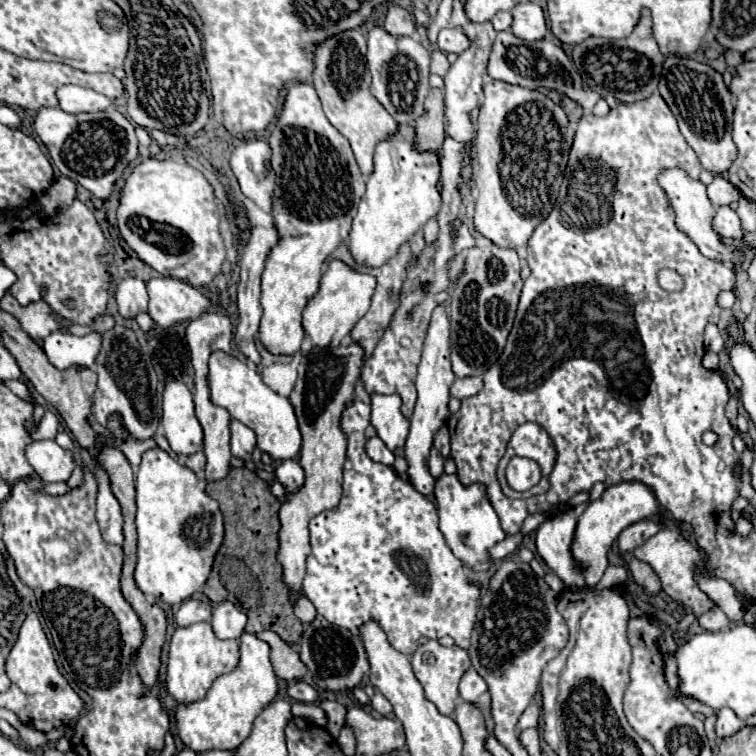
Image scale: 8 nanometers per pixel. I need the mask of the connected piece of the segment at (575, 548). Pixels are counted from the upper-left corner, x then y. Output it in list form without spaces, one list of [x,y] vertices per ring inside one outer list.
[[[638,481],[612,485],[602,493],[600,499],[592,501],[586,507],[586,511],[578,517],[578,525],[576,525],[576,533],[574,533],[570,551],[572,551],[576,565],[580,565],[588,587],[594,587],[602,579],[602,575],[608,567],[608,551],[610,551],[612,543],[618,539],[622,529],[640,519],[656,515],[656,513],[658,513],[658,503],[654,499],[654,493],[644,483],[638,483]]]

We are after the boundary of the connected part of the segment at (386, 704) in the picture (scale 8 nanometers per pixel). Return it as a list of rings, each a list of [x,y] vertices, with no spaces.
[[[376,691],[376,695],[372,697],[372,709],[374,711],[378,711],[380,715],[388,715],[390,711],[392,711],[392,705],[390,705],[390,701],[380,693],[380,691]]]

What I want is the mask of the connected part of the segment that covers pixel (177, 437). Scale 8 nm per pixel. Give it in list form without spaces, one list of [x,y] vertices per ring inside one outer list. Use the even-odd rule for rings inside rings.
[[[170,381],[162,397],[162,427],[176,455],[194,455],[204,447],[204,433],[194,415],[194,401],[188,387]]]

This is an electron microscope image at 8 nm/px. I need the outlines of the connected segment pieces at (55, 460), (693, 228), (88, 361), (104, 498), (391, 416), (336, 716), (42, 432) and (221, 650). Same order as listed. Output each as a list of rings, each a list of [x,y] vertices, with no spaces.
[[[34,441],[26,447],[26,457],[30,465],[34,467],[36,475],[44,483],[58,483],[58,481],[68,481],[72,469],[74,469],[74,459],[72,453],[62,449],[54,441]]]
[[[668,169],[668,171],[664,171],[658,177],[658,183],[668,193],[668,197],[672,201],[672,207],[676,211],[676,225],[678,225],[678,229],[684,231],[696,243],[696,247],[700,249],[700,253],[704,257],[720,259],[720,261],[732,261],[734,265],[742,265],[742,261],[744,261],[742,249],[738,249],[732,243],[726,243],[720,235],[716,235],[716,231],[712,231],[712,215],[716,215],[716,209],[712,207],[708,195],[706,195],[706,187],[700,181],[690,179],[680,169]]]
[[[56,331],[44,339],[44,353],[58,371],[66,371],[70,367],[92,369],[96,355],[100,353],[100,335],[102,333],[92,331],[84,337],[76,337]]]
[[[96,463],[96,477],[98,477],[98,505],[96,505],[96,519],[102,531],[102,537],[106,543],[122,545],[124,533],[122,533],[122,509],[118,499],[110,491],[108,475],[100,469]]]
[[[372,395],[372,425],[390,451],[404,447],[408,419],[400,411],[398,395]]]
[[[322,701],[320,707],[324,709],[324,713],[328,717],[326,731],[336,739],[336,735],[340,735],[340,729],[344,725],[344,711],[346,711],[346,707],[340,705],[338,701]]]
[[[46,411],[38,429],[32,431],[32,439],[54,439],[56,437],[56,429],[58,429],[58,419],[52,411]]]
[[[194,623],[190,627],[176,629],[170,641],[166,689],[180,705],[196,703],[196,699],[204,699],[214,679],[228,671],[234,671],[238,661],[240,661],[240,643],[234,639],[222,641],[214,637],[210,623]]]

